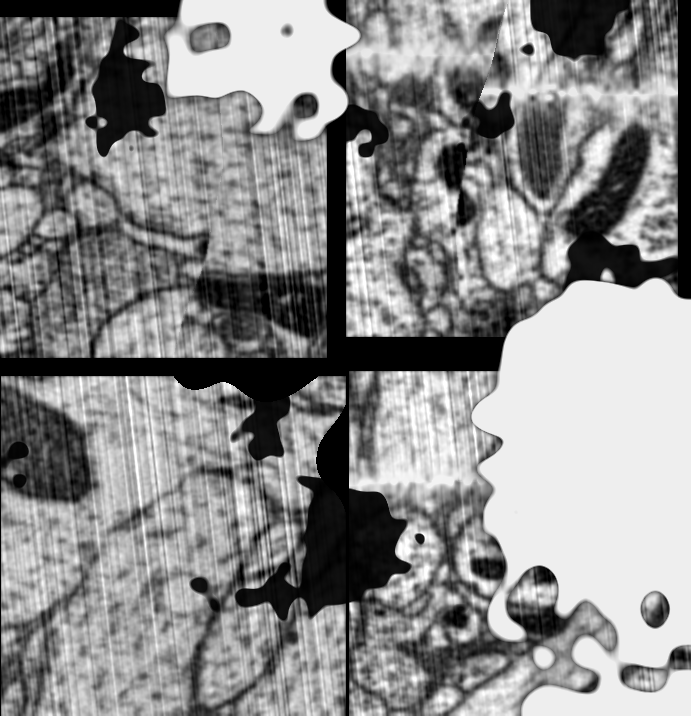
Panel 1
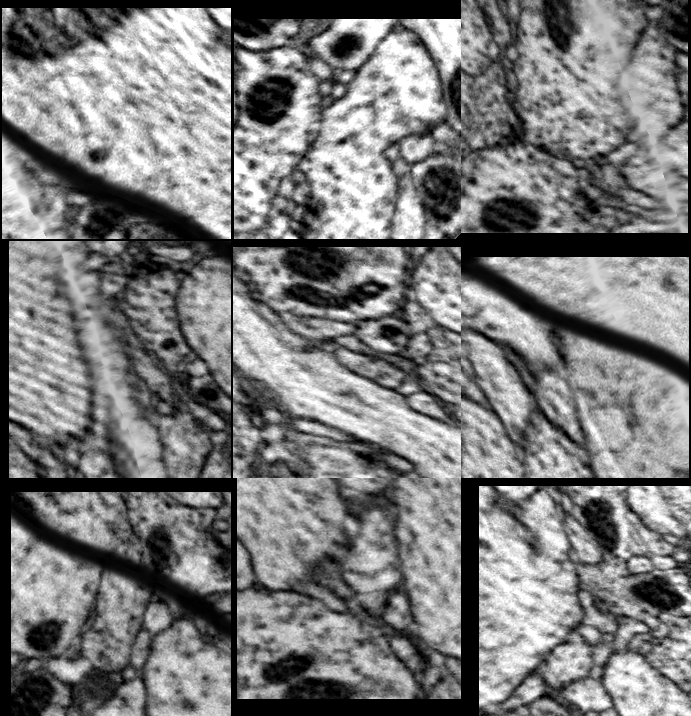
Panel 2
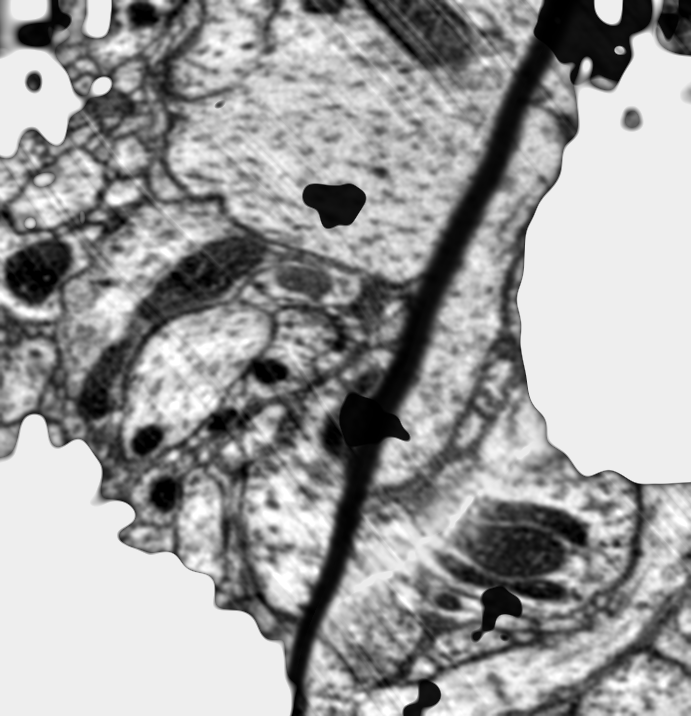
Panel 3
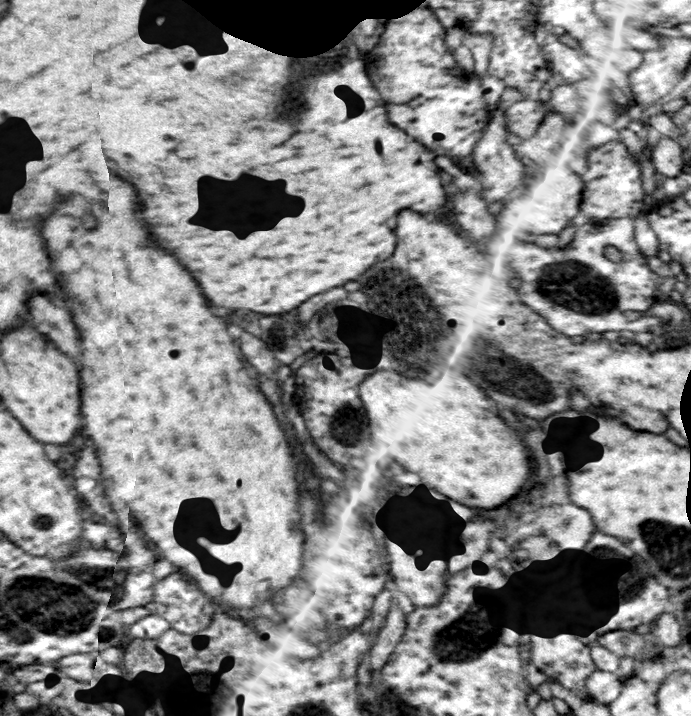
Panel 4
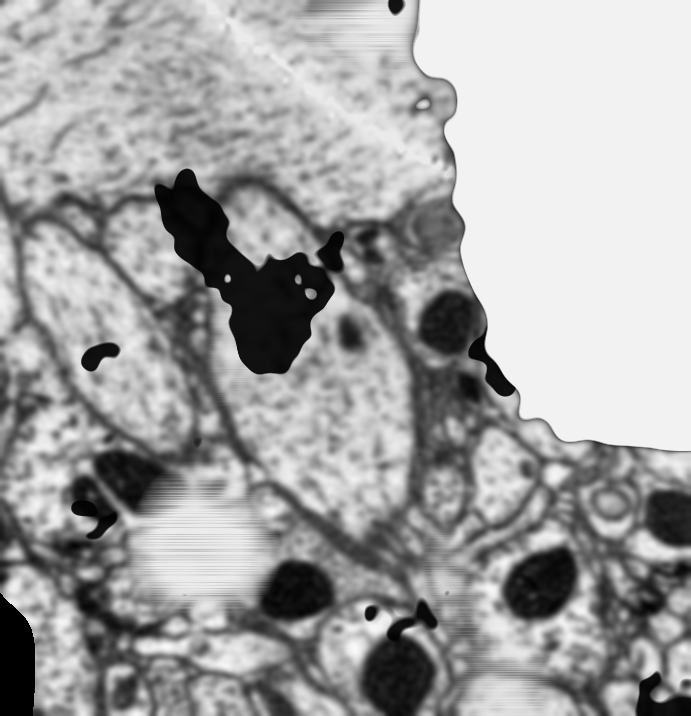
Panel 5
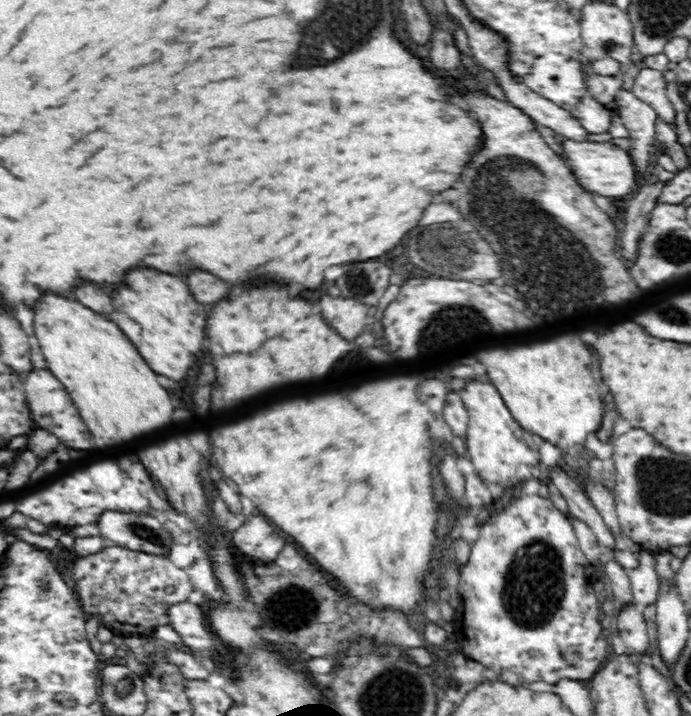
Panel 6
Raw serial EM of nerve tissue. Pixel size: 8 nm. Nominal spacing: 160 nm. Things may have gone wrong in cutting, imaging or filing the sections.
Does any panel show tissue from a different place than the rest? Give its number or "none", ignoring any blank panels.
none

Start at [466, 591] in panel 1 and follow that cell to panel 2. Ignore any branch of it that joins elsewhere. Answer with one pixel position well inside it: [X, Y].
[320, 329]

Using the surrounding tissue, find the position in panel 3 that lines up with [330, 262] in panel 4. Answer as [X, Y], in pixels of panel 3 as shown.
[313, 222]

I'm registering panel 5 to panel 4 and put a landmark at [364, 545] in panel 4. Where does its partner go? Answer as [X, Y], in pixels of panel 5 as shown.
[452, 478]

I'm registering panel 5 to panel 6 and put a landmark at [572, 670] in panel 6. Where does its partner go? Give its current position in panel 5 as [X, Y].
[582, 669]

